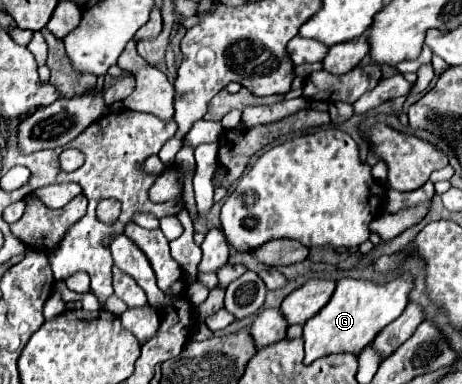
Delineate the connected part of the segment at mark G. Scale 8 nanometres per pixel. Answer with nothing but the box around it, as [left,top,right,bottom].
[303,272,415,364]

